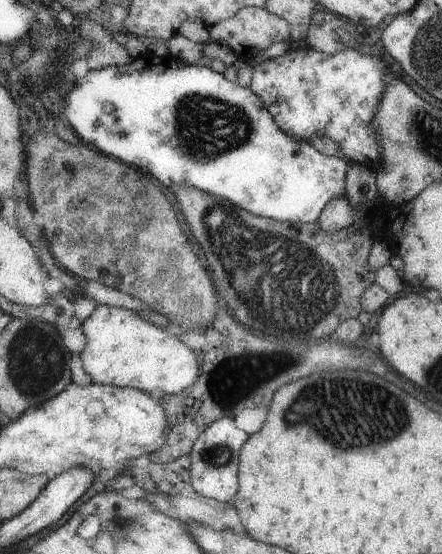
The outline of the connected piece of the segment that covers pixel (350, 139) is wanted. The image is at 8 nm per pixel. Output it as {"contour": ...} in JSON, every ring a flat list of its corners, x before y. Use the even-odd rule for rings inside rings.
{"contour":[[308,46,288,48,285,55,263,60,252,67,250,83,246,86,261,99,280,131,302,140,307,140,308,137,330,138,338,144,340,159,367,165,376,171,381,164,381,158,371,117,375,116,380,96,385,93,383,87,386,79,392,77,379,55,376,57,357,53,352,48,332,55,326,55]]}

